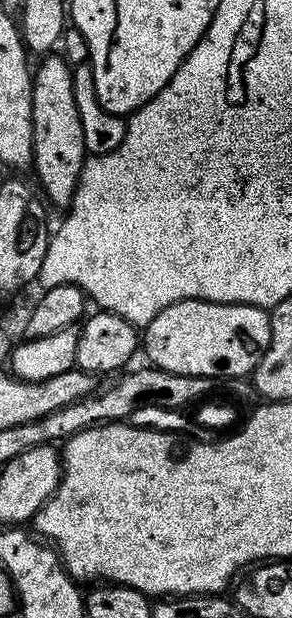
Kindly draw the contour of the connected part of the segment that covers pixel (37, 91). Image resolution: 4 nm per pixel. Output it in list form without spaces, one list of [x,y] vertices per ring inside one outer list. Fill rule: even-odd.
[[[51,53],[41,60],[39,67],[32,71],[30,84],[30,100],[32,101],[32,141],[34,142],[34,157],[32,171],[38,174],[37,186],[42,186],[41,194],[47,200],[51,199],[61,209],[69,208],[70,201],[74,197],[74,190],[78,184],[78,178],[82,172],[82,166],[87,161],[86,146],[84,145],[84,128],[80,125],[80,113],[76,113],[76,93],[72,93],[72,81],[74,73],[69,63],[61,54]]]

